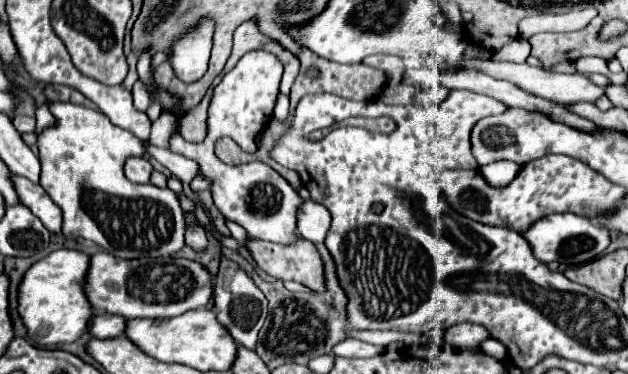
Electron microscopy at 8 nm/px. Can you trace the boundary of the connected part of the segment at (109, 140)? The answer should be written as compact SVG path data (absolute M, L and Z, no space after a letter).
M53 102L55 124L39 134L41 186L63 212L61 234L87 238L119 258L171 256L185 244L185 218L177 194L153 184L133 184L123 174L127 156L147 154L147 146L121 130L99 110L71 102Z

